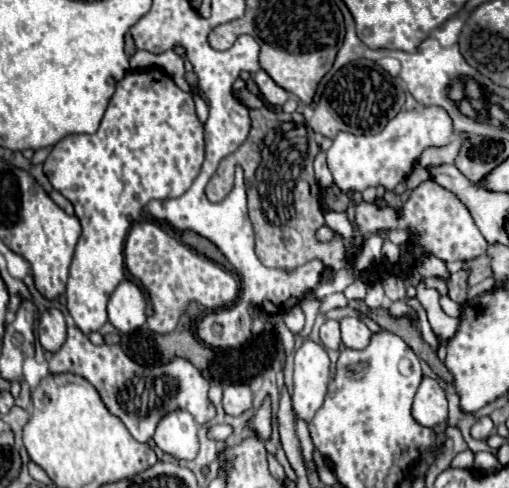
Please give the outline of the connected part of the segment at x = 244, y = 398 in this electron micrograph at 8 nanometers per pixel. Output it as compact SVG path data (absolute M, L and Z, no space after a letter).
M228 383L224 385L222 406L224 406L226 414L240 416L242 412L252 408L252 402L254 402L254 394L248 384Z

